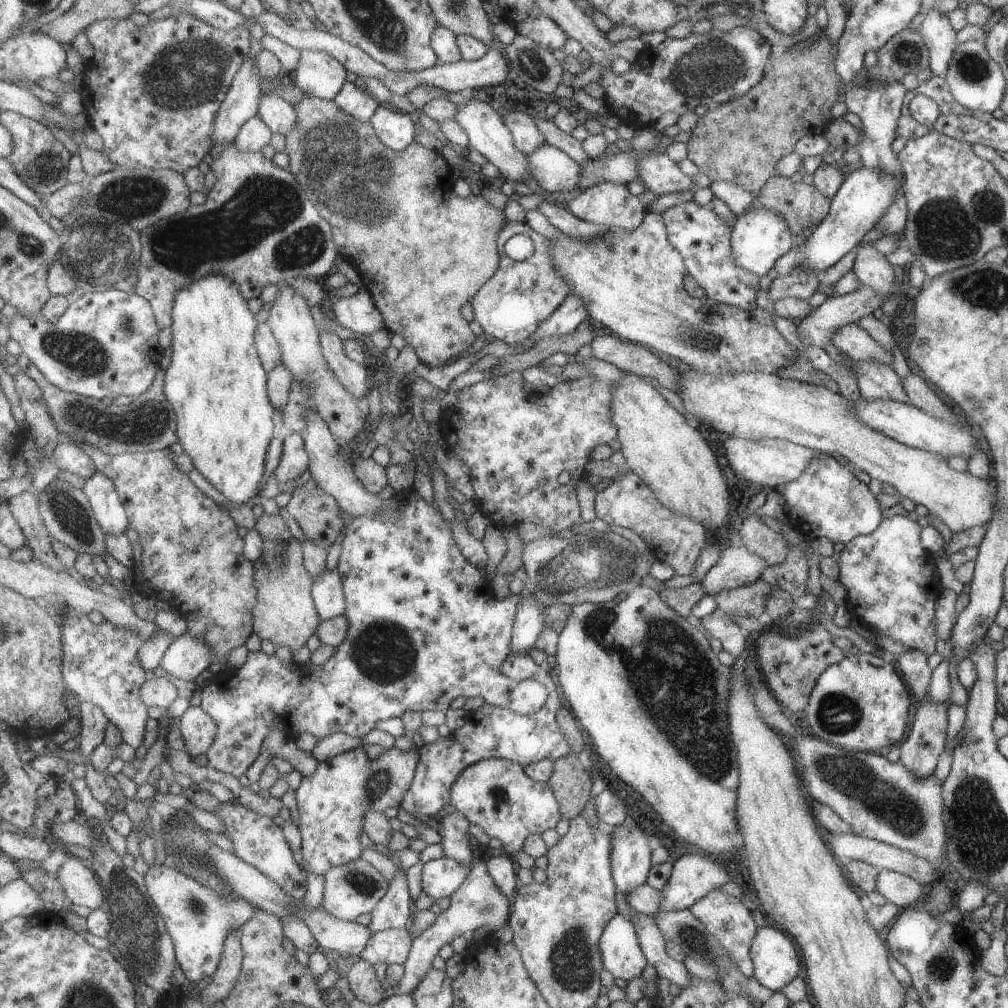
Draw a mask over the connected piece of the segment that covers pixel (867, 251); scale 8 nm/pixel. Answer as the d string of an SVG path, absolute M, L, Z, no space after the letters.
M873 242L855 245L853 250L855 250L851 268L853 274L858 278L859 283L872 288L872 291L881 297L884 303L894 281L891 265Z

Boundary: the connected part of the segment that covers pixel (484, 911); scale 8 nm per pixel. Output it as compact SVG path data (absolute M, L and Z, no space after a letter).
M487 862L473 864L468 879L457 892L452 894L449 909L438 914L435 924L414 939L409 958L404 964L406 966L405 976L397 985L387 986L386 998L393 995L409 994L413 990L417 990L420 982L432 969L433 964L431 962L433 962L433 958L439 955L439 951L443 946L453 942L457 936L470 937L481 927L488 927L491 930L490 934L505 928L507 924L511 928L510 918L512 912L512 902L497 888L496 882L487 868Z

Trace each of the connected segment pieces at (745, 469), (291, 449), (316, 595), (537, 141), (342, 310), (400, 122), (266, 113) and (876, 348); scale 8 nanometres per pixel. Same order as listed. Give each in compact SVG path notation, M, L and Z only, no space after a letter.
M729 435L721 442L723 454L733 474L739 478L759 484L764 488L775 489L780 484L788 483L800 475L800 472L816 456L813 449L790 443L783 439L740 439Z
M294 433L283 441L282 455L274 471L277 484L296 480L309 468L310 456L304 435Z
M325 569L315 580L311 596L316 600L323 622L345 614L346 594L343 575L338 569Z
M507 113L504 119L513 133L517 148L526 155L532 155L546 143L545 135L538 129L537 121L529 113Z
M366 286L350 297L332 298L332 303L337 323L356 332L360 337L370 337L387 328L385 317Z
M381 104L371 121L380 139L393 150L404 151L416 141L416 119L411 113L393 112Z
M276 92L262 94L258 114L274 133L285 135L297 124L295 107Z
M847 323L837 328L830 336L830 343L853 362L867 360L891 365L891 353L879 346L857 323Z

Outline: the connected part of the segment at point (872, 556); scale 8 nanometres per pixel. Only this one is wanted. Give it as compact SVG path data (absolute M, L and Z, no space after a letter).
M902 515L881 519L878 527L866 535L854 536L839 552L838 581L843 584L849 598L844 605L850 609L854 619L877 635L888 636L908 649L917 649L926 655L935 652L934 608L940 586L933 578L934 560L920 543L920 530L916 523Z

